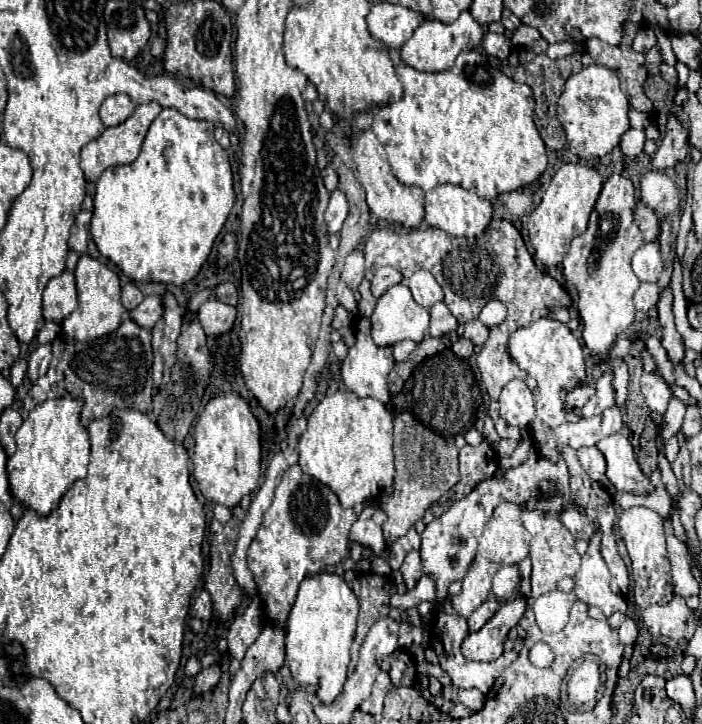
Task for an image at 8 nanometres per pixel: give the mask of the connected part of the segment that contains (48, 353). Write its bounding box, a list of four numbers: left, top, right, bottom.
[27,344,53,382]

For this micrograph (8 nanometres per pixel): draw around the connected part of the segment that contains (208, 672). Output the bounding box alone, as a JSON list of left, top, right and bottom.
[193,666,221,696]

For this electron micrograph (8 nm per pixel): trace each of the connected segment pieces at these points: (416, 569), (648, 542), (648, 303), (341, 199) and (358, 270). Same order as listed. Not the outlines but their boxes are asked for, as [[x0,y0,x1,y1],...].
[[401,550,423,588],[619,506,673,608],[635,282,659,312],[325,190,347,234],[341,248,365,290]]

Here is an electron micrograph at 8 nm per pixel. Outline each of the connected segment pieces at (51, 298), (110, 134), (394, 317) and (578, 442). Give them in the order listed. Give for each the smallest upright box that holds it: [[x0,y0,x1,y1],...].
[[43,270,77,322],[81,102,161,180],[371,284,429,346],[555,406,623,448]]

